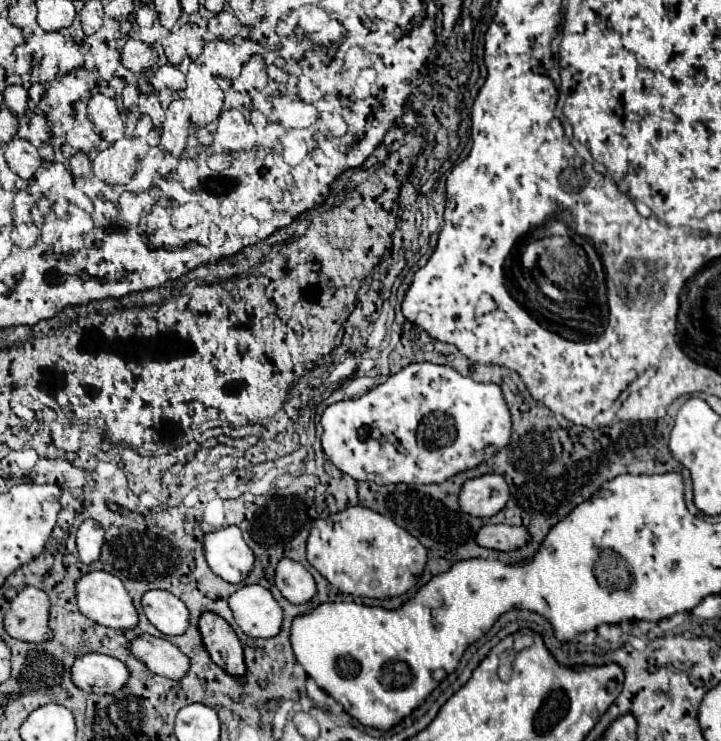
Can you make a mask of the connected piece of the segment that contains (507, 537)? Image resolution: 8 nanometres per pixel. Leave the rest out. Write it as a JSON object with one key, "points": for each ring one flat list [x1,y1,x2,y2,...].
{"points":[[484,525,480,527,474,539,478,545,488,549,510,551,526,543,528,531,524,531,524,527,510,527,510,525]]}

